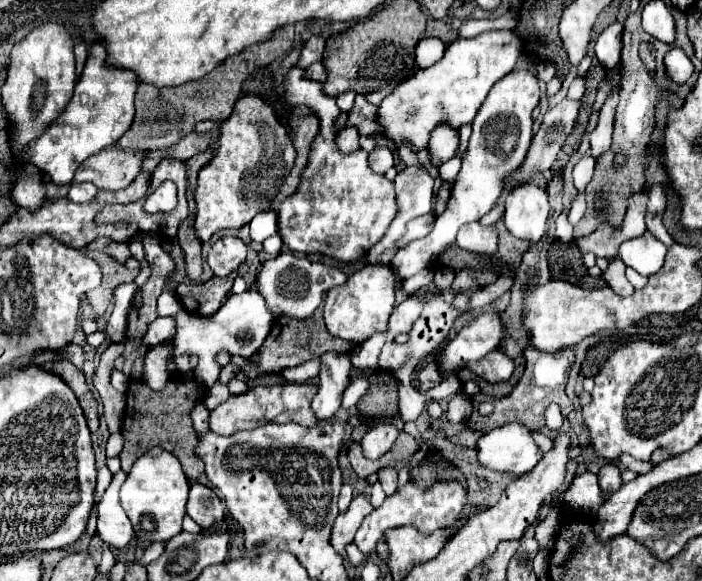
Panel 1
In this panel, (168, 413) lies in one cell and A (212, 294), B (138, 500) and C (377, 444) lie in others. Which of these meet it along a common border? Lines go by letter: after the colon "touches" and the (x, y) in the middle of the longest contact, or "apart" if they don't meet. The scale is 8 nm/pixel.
A: apart
B: touches (171, 453)
C: apart

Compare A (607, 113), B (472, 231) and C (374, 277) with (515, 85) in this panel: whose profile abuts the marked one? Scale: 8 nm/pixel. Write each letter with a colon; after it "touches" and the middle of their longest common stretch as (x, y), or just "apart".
A: apart
B: touches (461, 226)
C: touches (394, 273)

